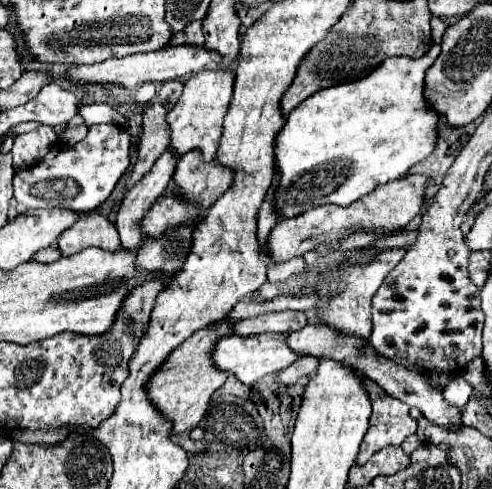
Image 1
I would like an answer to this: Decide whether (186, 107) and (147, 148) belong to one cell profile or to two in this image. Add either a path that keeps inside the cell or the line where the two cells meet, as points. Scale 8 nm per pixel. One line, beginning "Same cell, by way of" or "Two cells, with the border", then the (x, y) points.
Two cells, with the border (169, 148), (170, 130), (167, 130), (166, 115), (178, 102), (182, 89)

